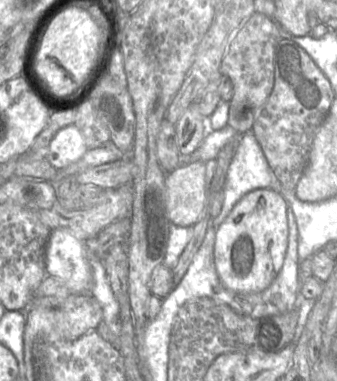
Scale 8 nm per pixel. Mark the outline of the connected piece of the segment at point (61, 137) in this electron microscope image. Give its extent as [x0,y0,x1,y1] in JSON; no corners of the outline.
[46,124,88,170]

